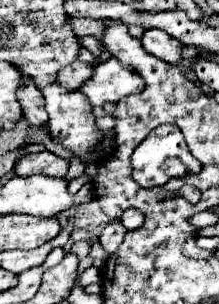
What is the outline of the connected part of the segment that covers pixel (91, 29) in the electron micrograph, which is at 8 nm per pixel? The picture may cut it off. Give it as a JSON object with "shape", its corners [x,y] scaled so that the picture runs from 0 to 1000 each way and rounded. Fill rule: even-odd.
{"shape":[[[311,53],[306,76],[329,86],[352,122],[429,118],[457,128],[475,95],[475,79],[461,63],[438,66]]]}

